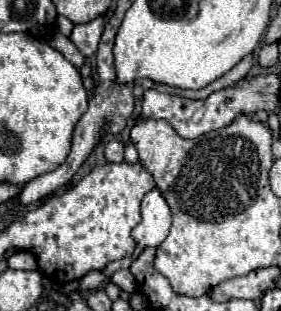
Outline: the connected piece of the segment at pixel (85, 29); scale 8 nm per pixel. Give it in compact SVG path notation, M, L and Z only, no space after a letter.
M97 16L87 24L77 24L77 28L73 28L71 32L71 42L81 50L83 56L91 56L97 52L97 44L101 40L103 28L105 28L103 16Z

